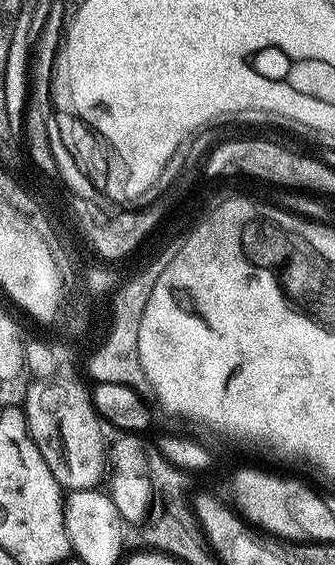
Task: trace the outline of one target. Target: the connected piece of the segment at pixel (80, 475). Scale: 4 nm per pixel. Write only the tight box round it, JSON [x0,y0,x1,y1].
[23,381,109,492]

